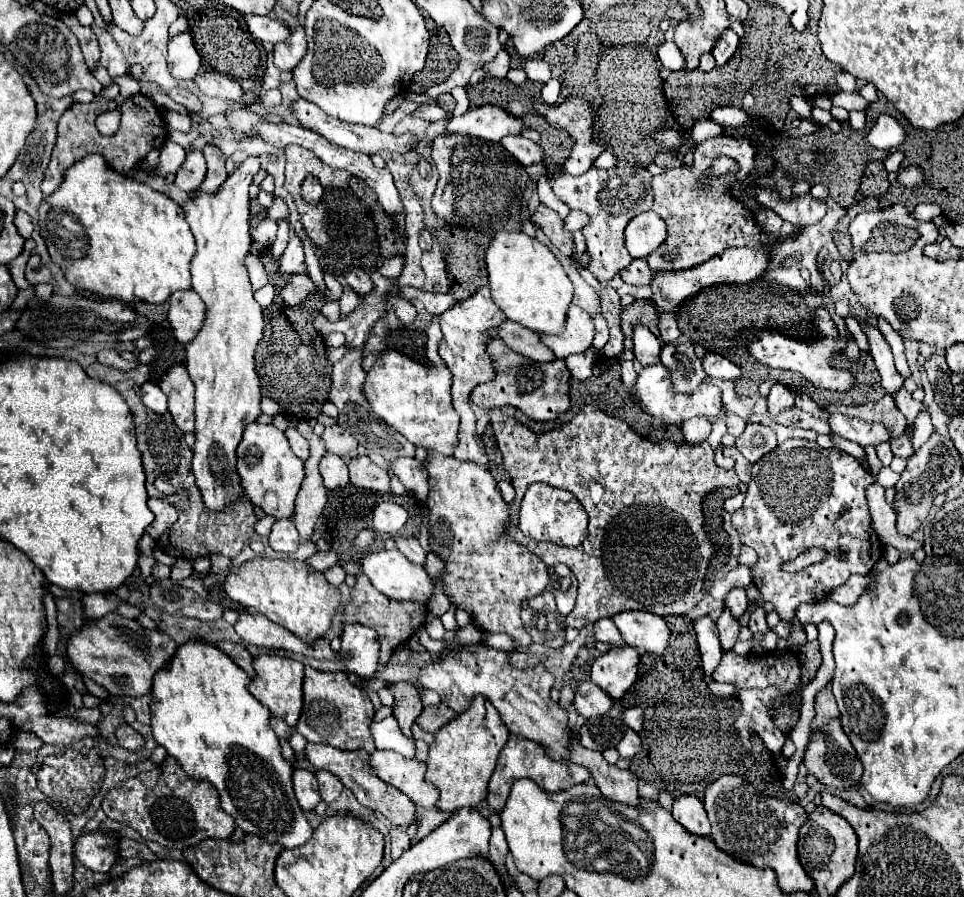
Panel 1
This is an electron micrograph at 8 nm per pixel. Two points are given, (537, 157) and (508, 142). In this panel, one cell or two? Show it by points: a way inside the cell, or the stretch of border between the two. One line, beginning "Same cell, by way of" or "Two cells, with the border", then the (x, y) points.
Same cell, by way of (530, 157)

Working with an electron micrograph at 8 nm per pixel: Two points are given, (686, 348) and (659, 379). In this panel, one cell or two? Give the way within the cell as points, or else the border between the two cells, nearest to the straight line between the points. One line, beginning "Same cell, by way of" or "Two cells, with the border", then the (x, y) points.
Two cells, with the border (661, 362), (669, 370), (675, 389), (681, 393), (692, 393), (697, 387), (700, 387), (701, 383), (707, 380)

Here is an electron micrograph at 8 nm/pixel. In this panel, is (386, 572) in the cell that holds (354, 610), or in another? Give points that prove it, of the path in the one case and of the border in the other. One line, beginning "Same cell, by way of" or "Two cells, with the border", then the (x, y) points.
Two cells, with the border (362, 572), (367, 575), (377, 591), (391, 599), (427, 604)

